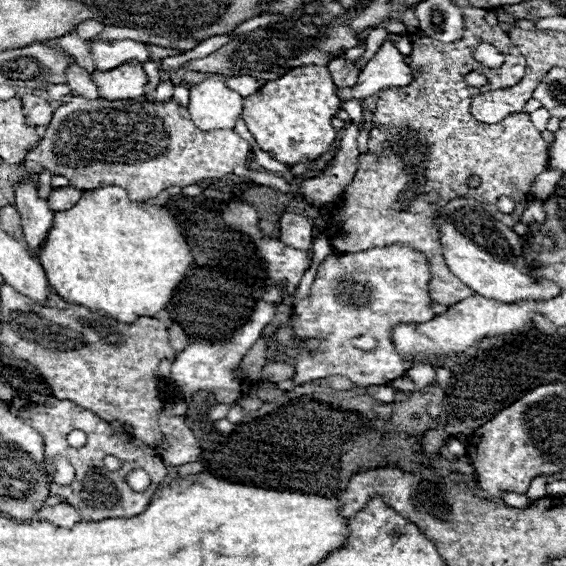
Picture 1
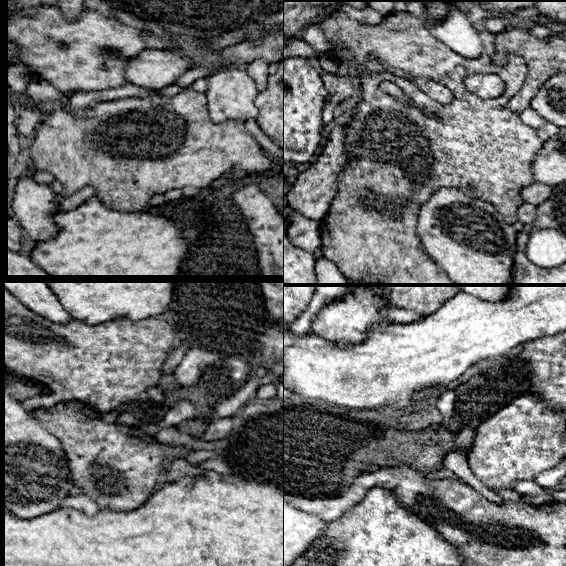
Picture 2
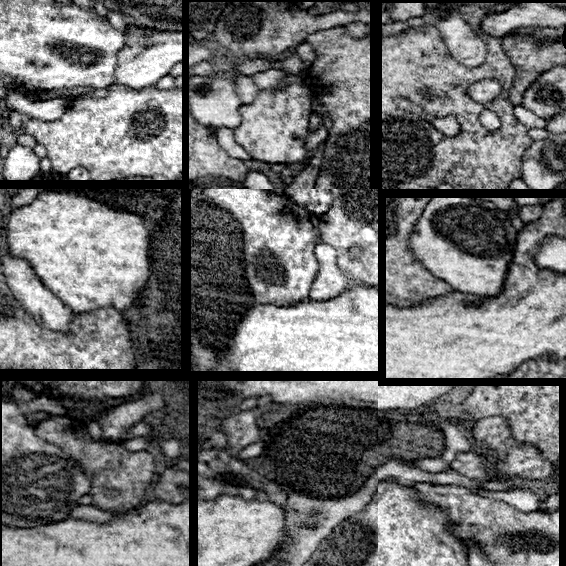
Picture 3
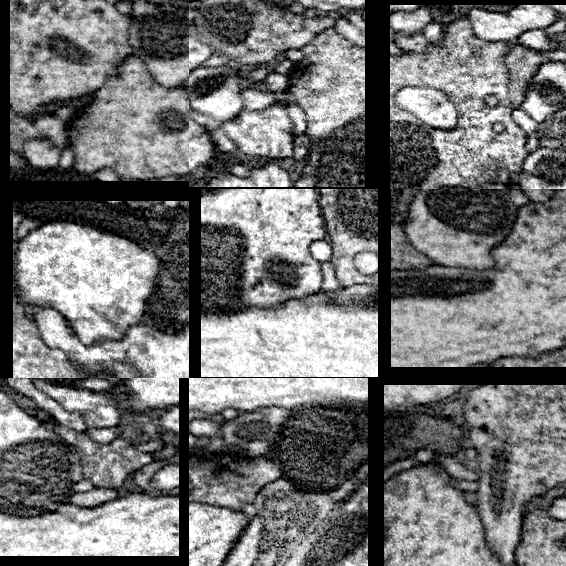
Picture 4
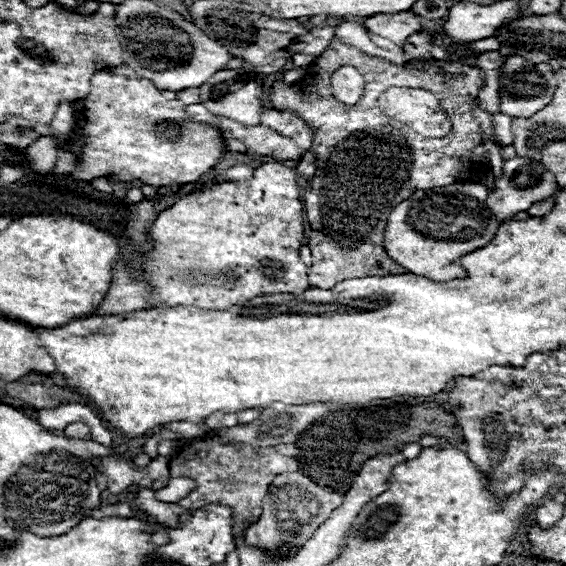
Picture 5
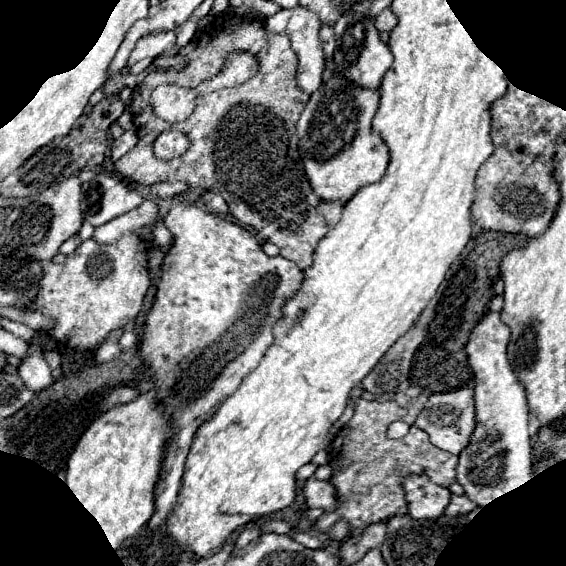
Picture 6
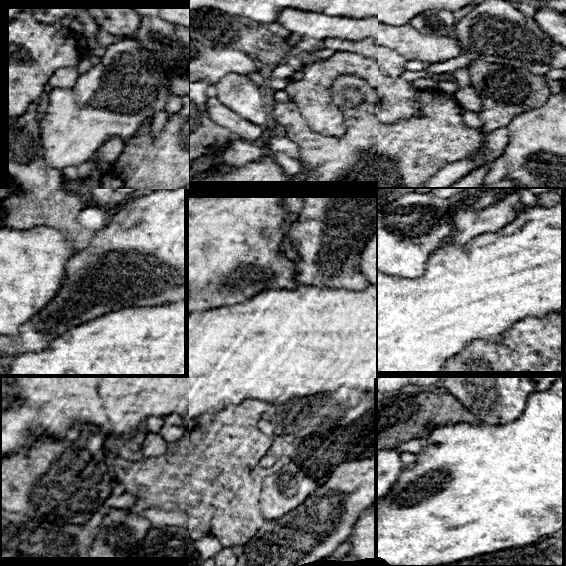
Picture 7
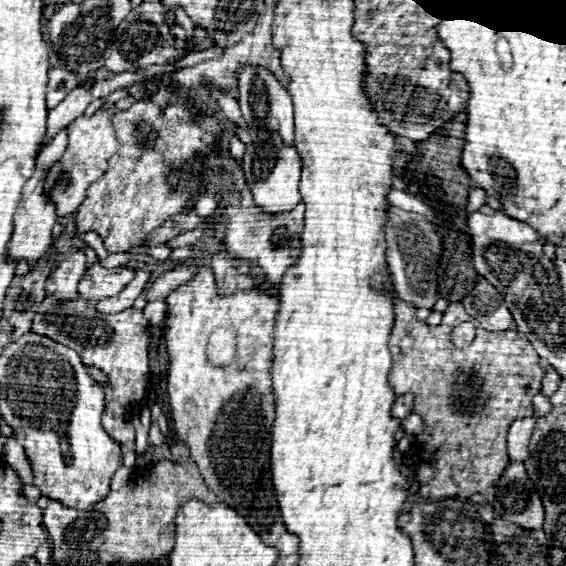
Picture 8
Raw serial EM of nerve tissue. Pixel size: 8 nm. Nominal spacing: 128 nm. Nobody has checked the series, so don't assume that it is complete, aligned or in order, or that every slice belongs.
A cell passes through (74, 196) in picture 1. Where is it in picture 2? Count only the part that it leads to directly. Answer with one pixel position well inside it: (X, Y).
(81, 197)

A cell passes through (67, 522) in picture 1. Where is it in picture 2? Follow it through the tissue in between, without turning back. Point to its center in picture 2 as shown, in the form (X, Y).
(81, 503)

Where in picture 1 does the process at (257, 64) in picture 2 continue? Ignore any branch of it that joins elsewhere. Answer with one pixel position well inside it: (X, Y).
(245, 85)

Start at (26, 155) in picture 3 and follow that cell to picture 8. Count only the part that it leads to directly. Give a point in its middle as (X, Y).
(56, 410)

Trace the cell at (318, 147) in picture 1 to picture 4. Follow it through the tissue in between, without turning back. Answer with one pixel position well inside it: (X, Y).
(268, 133)

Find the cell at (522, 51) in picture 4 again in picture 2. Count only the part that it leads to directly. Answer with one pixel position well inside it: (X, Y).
(548, 57)

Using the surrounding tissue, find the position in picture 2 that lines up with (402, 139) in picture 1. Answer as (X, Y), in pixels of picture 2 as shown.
(398, 132)

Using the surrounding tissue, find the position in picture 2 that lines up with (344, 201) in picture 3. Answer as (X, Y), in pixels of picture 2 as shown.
(343, 204)

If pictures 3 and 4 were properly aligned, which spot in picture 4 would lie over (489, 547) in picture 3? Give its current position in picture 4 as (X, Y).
(502, 547)

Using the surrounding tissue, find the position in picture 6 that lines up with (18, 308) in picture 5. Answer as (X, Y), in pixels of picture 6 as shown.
(134, 508)

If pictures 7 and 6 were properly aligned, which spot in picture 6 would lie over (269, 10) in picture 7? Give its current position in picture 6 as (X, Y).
(61, 120)

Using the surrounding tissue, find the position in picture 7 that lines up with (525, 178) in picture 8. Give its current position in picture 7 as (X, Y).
(456, 490)

